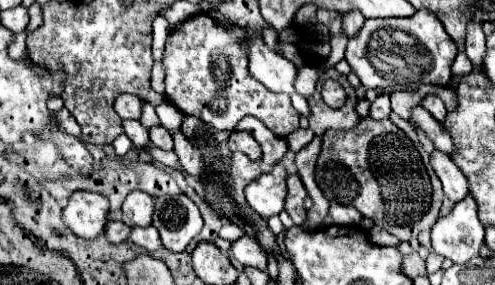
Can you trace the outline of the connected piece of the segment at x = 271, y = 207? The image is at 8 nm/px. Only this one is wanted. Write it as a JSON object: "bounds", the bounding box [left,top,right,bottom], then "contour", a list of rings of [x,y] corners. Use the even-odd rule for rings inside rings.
{"bounds":[245,164,287,218],"contour":[[[275,164],[271,174],[263,174],[257,180],[253,180],[245,188],[247,204],[261,216],[269,218],[279,214],[285,208],[285,196],[287,196],[287,186],[285,186],[285,168],[281,164]]]}

